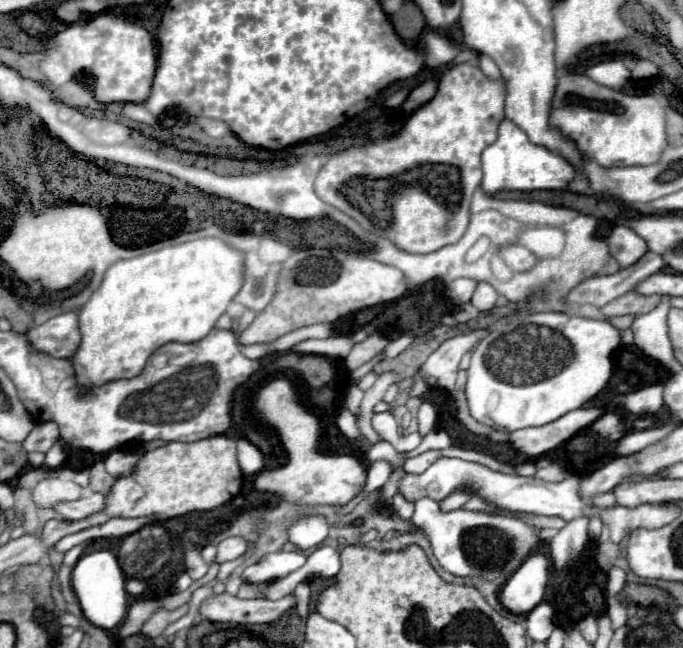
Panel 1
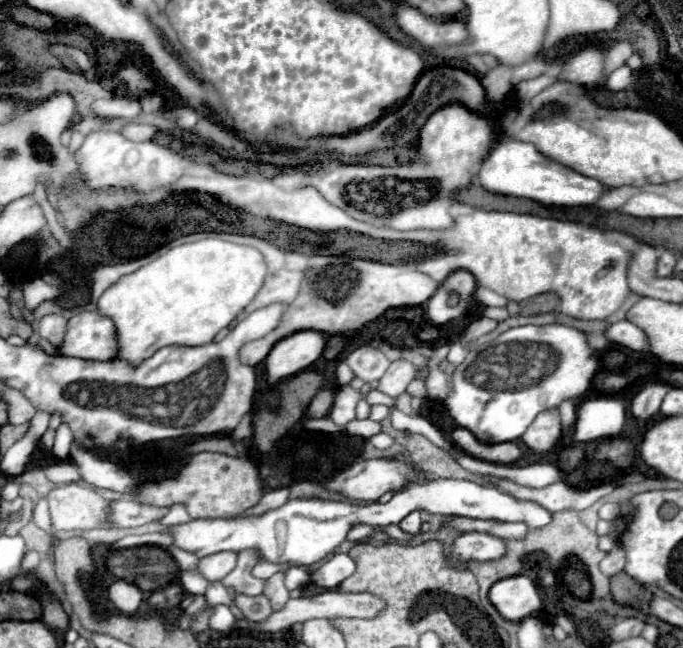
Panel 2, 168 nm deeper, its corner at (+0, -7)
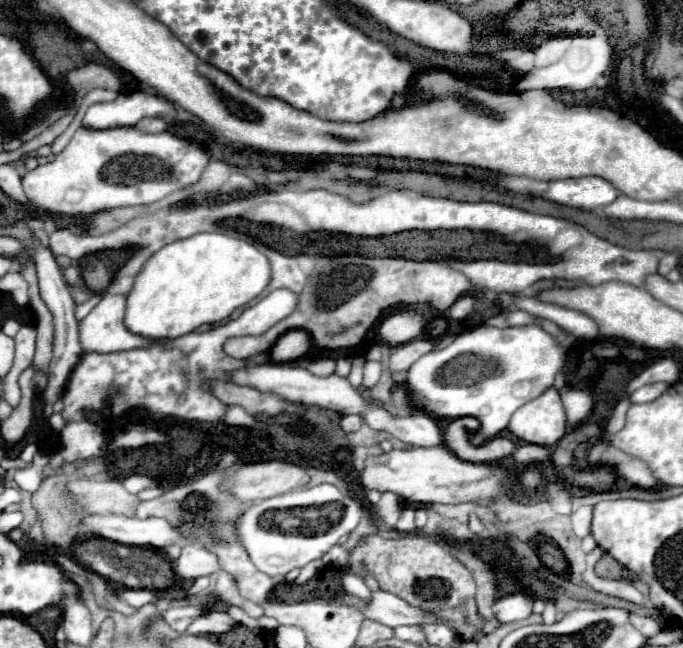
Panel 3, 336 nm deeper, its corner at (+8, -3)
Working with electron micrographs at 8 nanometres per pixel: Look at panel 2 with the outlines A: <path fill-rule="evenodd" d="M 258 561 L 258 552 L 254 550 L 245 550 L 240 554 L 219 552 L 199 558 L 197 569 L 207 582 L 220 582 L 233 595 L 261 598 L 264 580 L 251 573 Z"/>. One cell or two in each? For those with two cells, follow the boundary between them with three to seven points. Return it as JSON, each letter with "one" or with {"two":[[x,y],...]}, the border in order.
{"A":{"two":[[238,554],[233,568],[219,581]]}}

